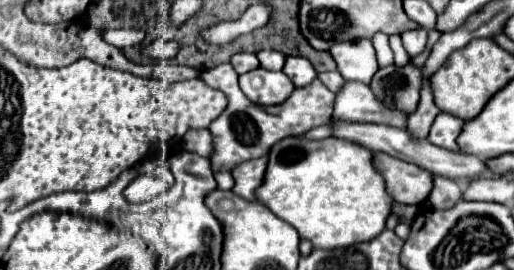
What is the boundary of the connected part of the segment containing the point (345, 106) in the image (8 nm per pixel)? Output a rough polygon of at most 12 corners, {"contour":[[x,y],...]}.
{"contour":[[346,81],[334,119],[406,129],[406,115],[384,109],[368,85]]}

